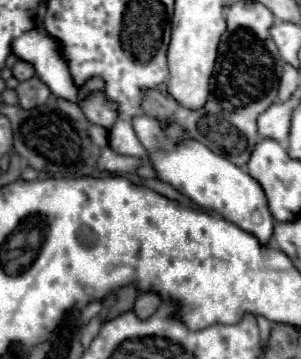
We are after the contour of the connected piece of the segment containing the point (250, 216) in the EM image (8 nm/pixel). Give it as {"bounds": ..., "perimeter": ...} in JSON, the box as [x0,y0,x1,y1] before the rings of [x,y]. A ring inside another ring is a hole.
{"bounds":[134,116,274,242],"perimeter":[[[138,116],[134,118],[134,130],[140,138],[140,142],[150,152],[150,164],[158,172],[158,178],[172,184],[180,194],[190,198],[194,204],[202,208],[210,208],[224,216],[226,220],[234,222],[244,232],[256,236],[260,242],[268,242],[274,228],[274,218],[268,210],[264,192],[260,190],[260,184],[244,170],[240,170],[236,164],[228,162],[228,158],[214,154],[200,142],[186,140],[178,124],[168,124],[164,130],[158,120],[150,116]],[[184,140],[184,144],[176,144]]]}

